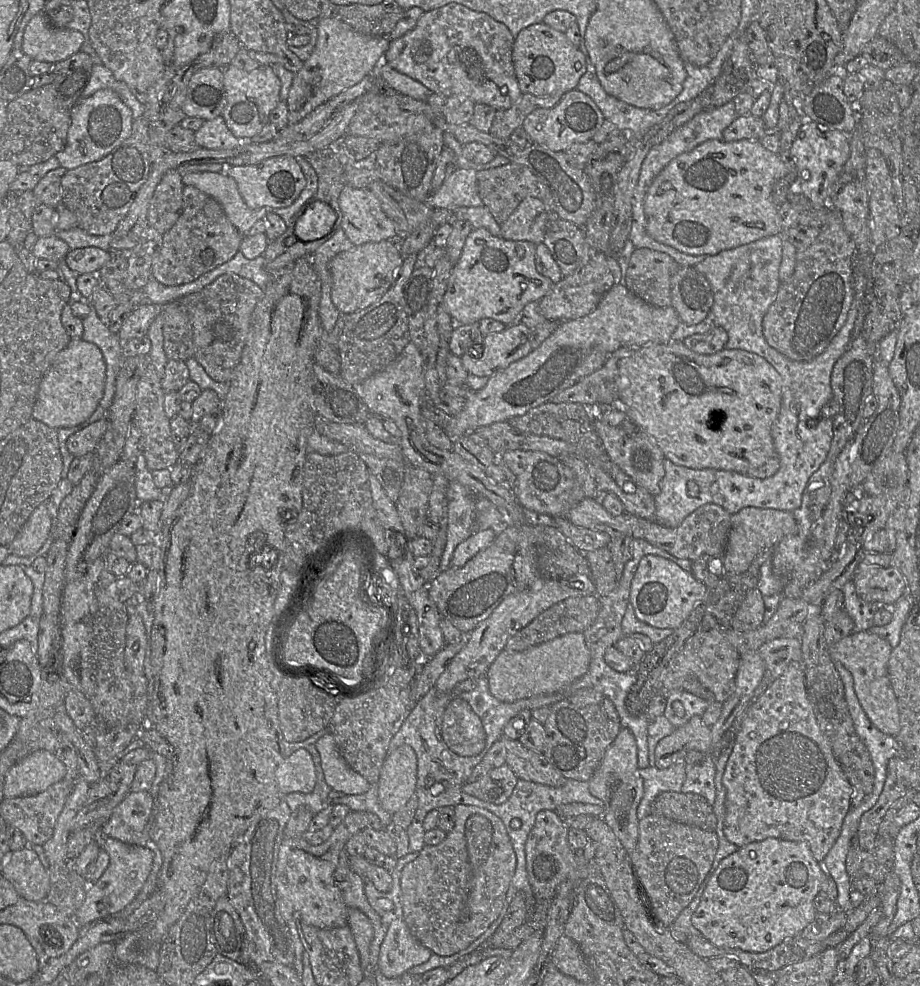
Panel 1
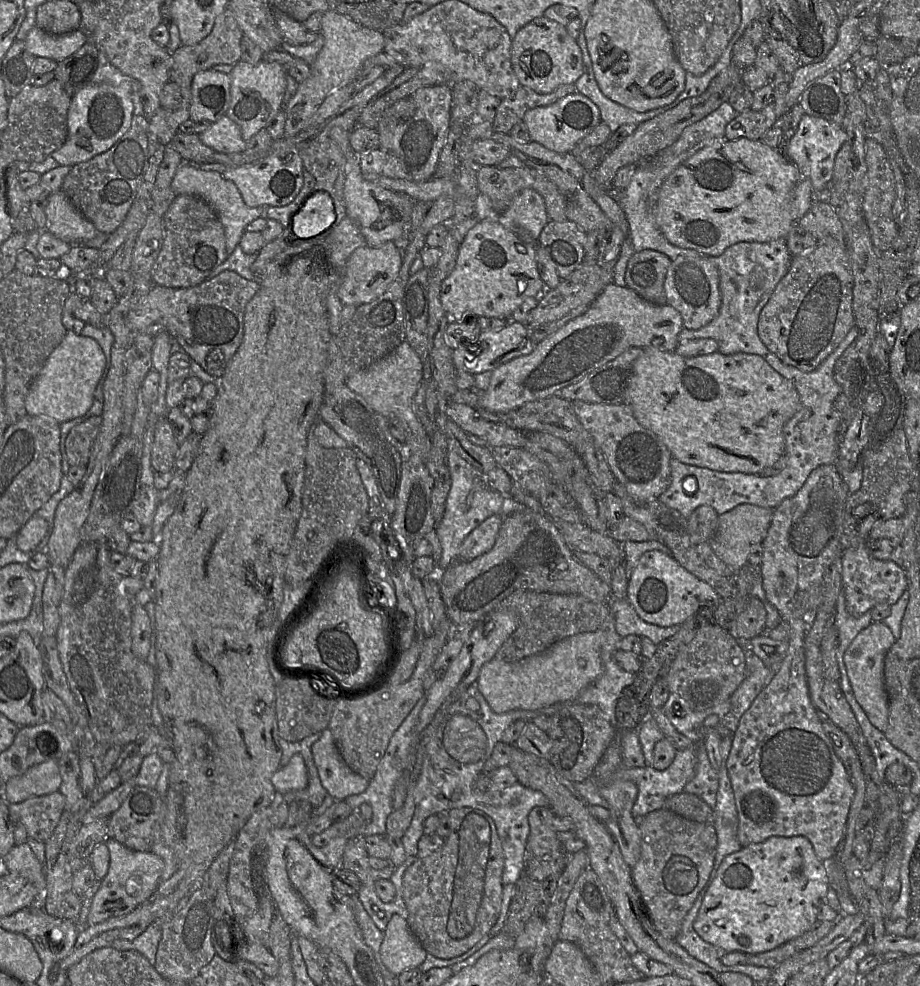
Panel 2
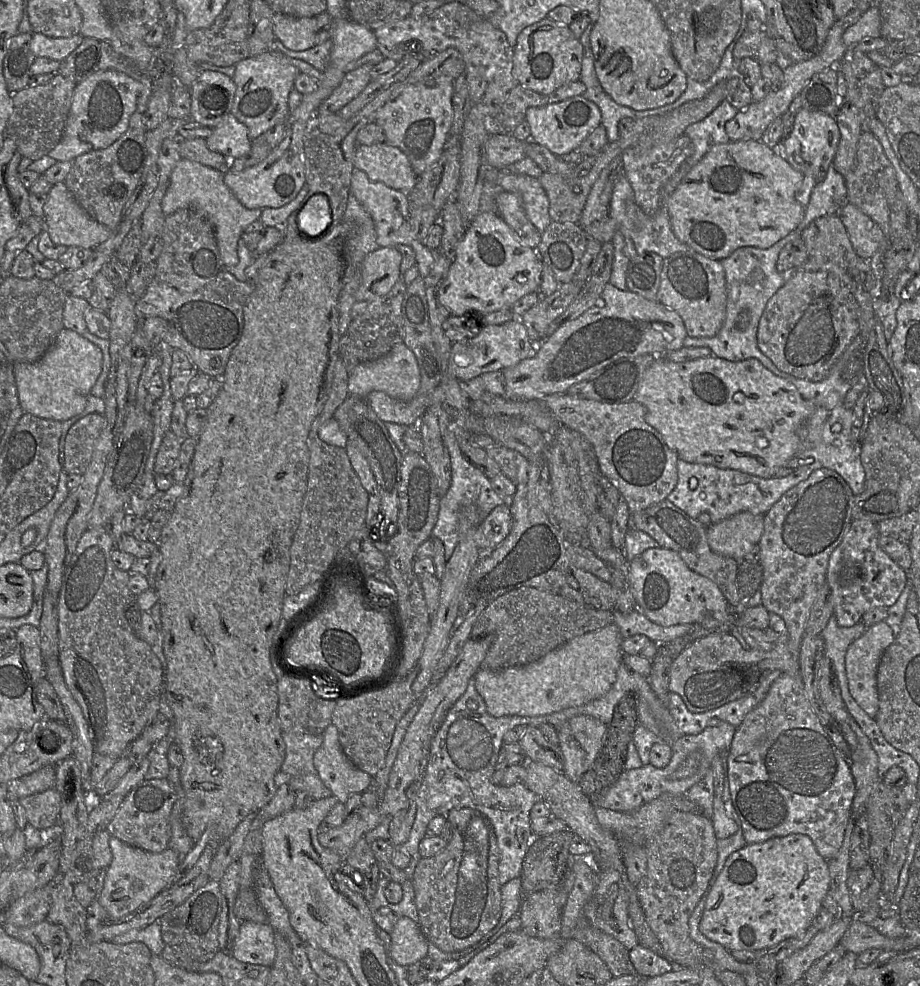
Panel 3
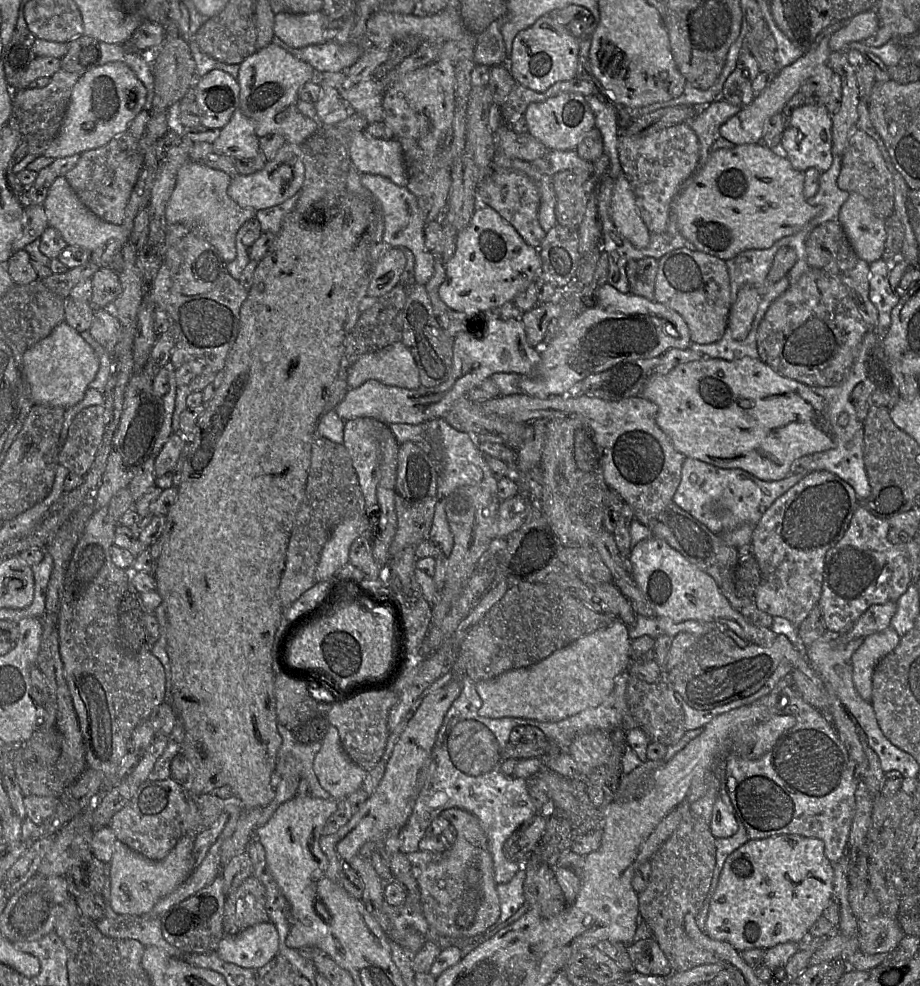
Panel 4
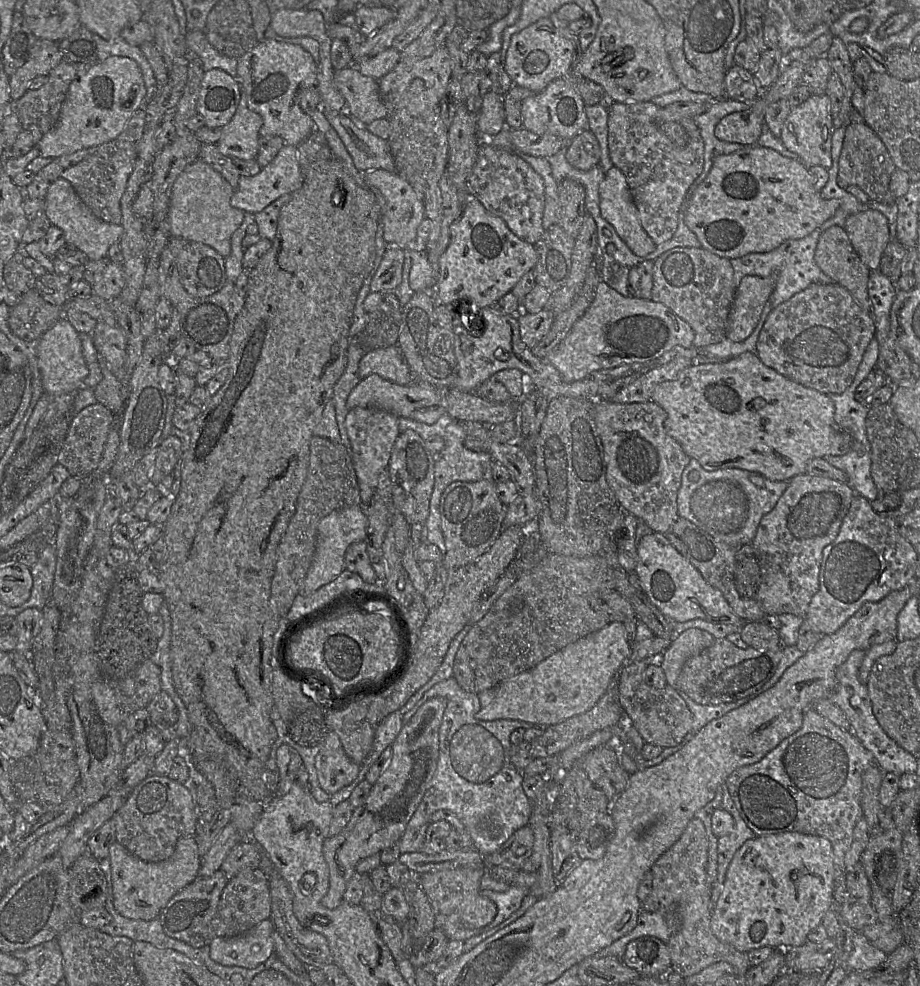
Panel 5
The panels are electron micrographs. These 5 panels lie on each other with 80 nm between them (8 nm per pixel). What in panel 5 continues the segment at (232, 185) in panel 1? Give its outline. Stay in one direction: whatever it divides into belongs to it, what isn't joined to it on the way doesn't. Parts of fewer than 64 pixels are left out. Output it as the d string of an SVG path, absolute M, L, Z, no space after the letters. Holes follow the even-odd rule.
M200 158L187 165L172 188L167 214L170 236L210 246L223 258L229 256L231 237L245 214L231 206L233 192L227 180Z

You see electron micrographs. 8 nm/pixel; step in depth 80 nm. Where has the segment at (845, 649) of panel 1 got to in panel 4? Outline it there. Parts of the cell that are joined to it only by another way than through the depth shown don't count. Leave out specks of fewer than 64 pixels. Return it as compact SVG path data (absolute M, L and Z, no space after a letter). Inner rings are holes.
M893 627L866 636L852 655L853 683L856 691L867 702L872 699L872 676L879 661L892 652L900 642Z

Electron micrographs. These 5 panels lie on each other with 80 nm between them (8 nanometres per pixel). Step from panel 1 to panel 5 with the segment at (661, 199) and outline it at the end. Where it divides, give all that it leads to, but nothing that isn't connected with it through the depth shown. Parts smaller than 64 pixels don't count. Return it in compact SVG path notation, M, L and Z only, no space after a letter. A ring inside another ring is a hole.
M757 144L715 158L709 174L694 190L684 221L696 235L703 249L727 259L751 253L767 253L787 240L801 239L830 219L840 205L839 200L826 200L814 187L814 180L800 160L791 159L777 151Z

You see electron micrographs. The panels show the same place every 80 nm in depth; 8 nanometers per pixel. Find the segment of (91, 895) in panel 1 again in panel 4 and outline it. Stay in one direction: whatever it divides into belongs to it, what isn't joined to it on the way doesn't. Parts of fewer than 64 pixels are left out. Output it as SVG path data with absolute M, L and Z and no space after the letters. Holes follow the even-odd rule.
M182 835L171 852L162 860L153 861L115 840L110 864L109 903L119 915L141 917L148 914L155 904L181 885L195 869L193 860L194 838Z

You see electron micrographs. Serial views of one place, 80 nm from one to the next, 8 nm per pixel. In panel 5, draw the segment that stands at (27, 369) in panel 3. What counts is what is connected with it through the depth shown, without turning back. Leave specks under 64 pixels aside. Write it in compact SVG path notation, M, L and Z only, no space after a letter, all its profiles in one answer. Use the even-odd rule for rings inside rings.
M62 317L42 335L37 347L37 359L45 392L51 394L75 393L83 387L83 381L89 370L83 356L79 333L65 317Z

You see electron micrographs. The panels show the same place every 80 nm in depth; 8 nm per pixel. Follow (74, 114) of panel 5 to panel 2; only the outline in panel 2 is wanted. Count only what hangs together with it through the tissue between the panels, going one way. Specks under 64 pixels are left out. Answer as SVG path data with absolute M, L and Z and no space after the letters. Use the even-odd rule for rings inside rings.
M123 81L118 86L87 84L71 98L67 114L67 138L62 147L50 156L59 165L72 167L106 152L130 128L133 109L129 82Z

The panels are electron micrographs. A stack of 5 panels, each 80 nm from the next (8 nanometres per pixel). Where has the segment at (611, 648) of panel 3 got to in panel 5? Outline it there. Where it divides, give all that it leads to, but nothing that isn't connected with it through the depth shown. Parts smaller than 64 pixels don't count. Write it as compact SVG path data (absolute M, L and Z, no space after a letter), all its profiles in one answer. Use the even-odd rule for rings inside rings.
M611 621L605 627L587 634L553 653L534 667L507 678L478 694L481 708L475 718L482 721L512 719L549 726L591 709L609 687L614 675L630 661L631 645L623 622Z

